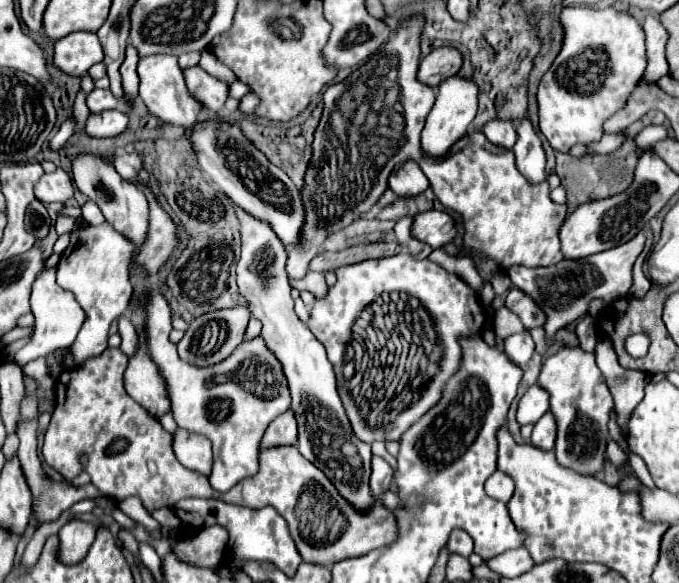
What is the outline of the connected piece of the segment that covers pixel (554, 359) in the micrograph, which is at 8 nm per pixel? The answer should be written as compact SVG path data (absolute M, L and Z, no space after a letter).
M562 347L546 357L538 385L550 393L550 411L558 421L556 461L580 475L594 475L604 463L608 441L608 415L614 407L604 375L596 365L594 353L580 347Z

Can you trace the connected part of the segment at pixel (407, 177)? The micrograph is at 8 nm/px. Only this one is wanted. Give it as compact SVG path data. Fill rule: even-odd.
M414 161L398 165L388 177L388 185L400 197L416 197L430 187L426 175Z

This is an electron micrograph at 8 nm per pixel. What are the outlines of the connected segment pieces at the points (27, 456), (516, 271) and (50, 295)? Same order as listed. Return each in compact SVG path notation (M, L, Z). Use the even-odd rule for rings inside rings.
M38 417L34 419L20 419L18 421L18 429L16 429L16 435L20 437L20 447L18 447L18 457L20 457L20 463L22 463L22 471L26 475L26 481L32 489L32 495L34 495L34 511L36 511L36 517L40 523L44 521L54 521L58 519L58 515L66 509L70 509L76 501L80 499L92 499L92 497L100 497L100 493L92 487L92 485L86 485L86 487L72 487L68 483L54 483L50 481L44 471L42 471L42 465L40 465L40 459L38 459Z
M640 231L632 241L624 243L620 247L608 249L604 253L590 255L588 259L580 259L580 261L566 259L560 265L534 267L534 269L524 267L524 265L512 265L508 275L512 279L512 285L526 291L546 313L548 321L544 325L544 331L546 331L546 341L550 341L558 329L580 319L588 311L588 303L592 299L602 299L602 301L614 303L628 295L628 291L632 287L632 267L644 249L644 243L646 243L646 237Z
M44 267L34 285L32 285L32 299L30 299L30 305L32 305L32 313L36 317L36 331L32 335L32 341L30 345L22 347L16 355L14 355L14 361L24 367L28 361L32 359L38 359L38 357L44 357L48 355L50 351L54 351L56 347L70 347L84 323L84 311L80 309L80 305L76 303L74 295L64 291L58 283L56 283L56 269L54 267Z

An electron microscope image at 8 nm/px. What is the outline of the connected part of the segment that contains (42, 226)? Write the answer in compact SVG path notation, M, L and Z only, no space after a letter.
M32 201L28 205L28 215L26 215L24 223L26 223L26 229L34 237L46 237L48 229L50 229L50 215L40 201Z

